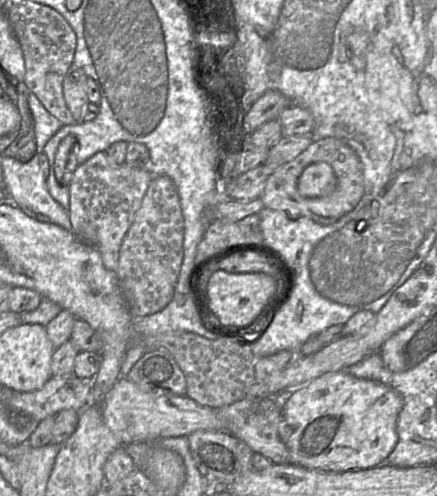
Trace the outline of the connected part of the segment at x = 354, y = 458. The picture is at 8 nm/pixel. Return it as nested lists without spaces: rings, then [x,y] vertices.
[[[344,370],[328,372],[291,394],[282,408],[279,434],[288,448],[291,464],[327,472],[369,469],[379,466],[393,451],[398,440],[396,423],[401,408],[400,394],[386,384],[357,378]]]

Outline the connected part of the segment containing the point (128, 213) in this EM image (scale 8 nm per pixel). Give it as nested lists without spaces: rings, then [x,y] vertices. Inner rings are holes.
[[[105,152],[95,153],[74,172],[69,189],[68,212],[72,231],[81,241],[100,253],[104,266],[109,270],[117,270],[121,243],[142,203],[151,179],[152,175],[147,168],[131,167],[125,162],[119,167],[110,166]]]

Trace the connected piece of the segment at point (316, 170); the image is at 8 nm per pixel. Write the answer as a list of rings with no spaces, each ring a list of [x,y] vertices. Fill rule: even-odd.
[[[314,162],[307,166],[298,179],[298,190],[308,198],[330,195],[336,188],[337,179],[333,168],[327,162]]]

